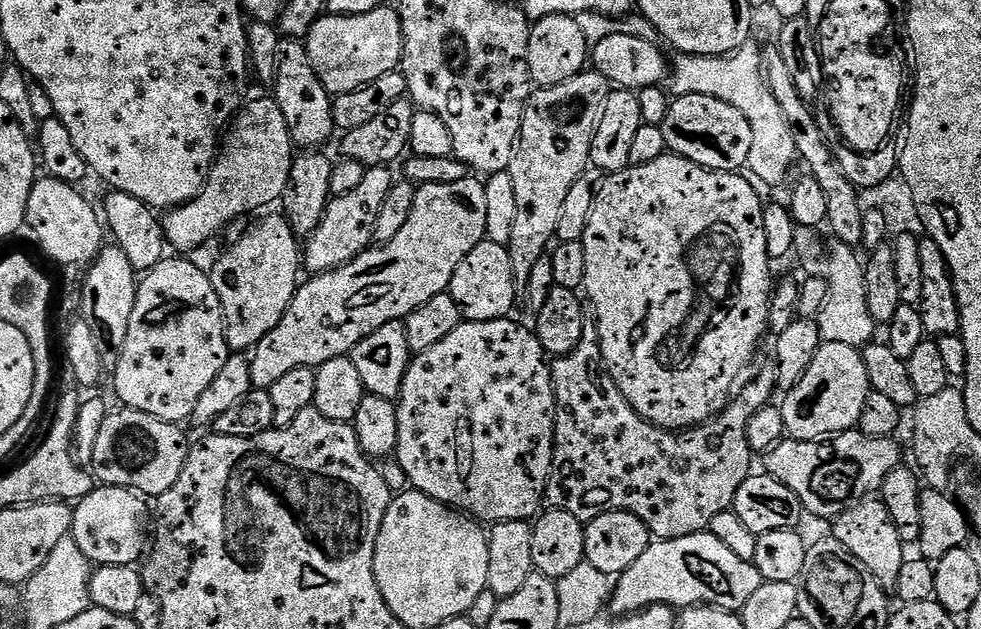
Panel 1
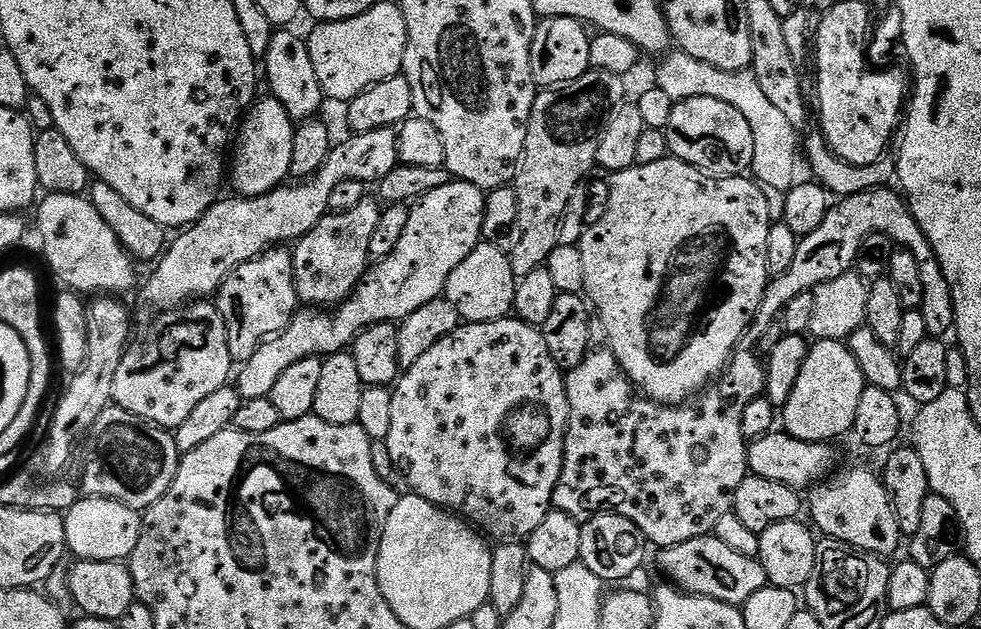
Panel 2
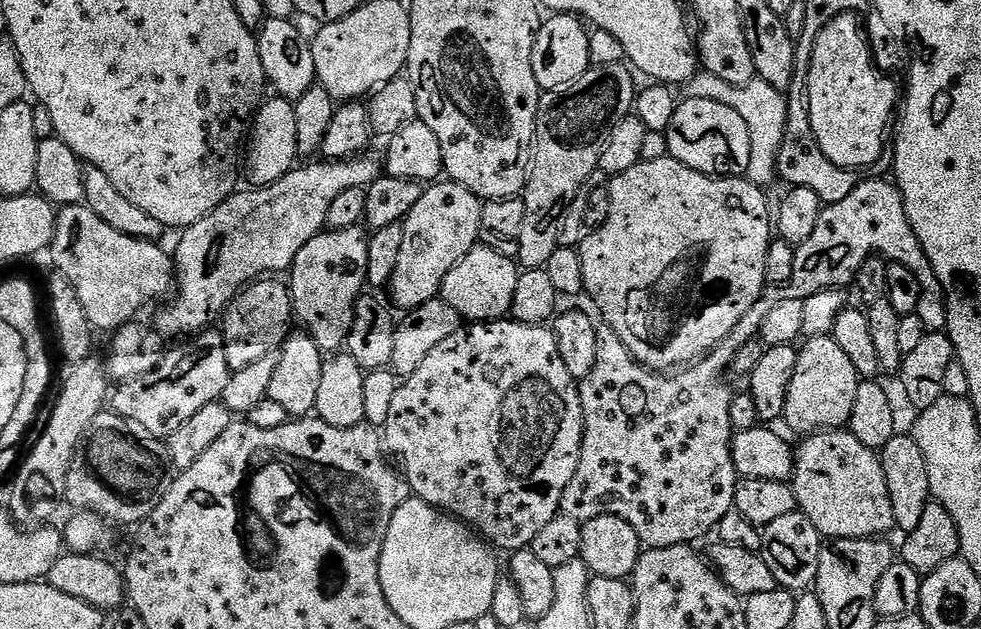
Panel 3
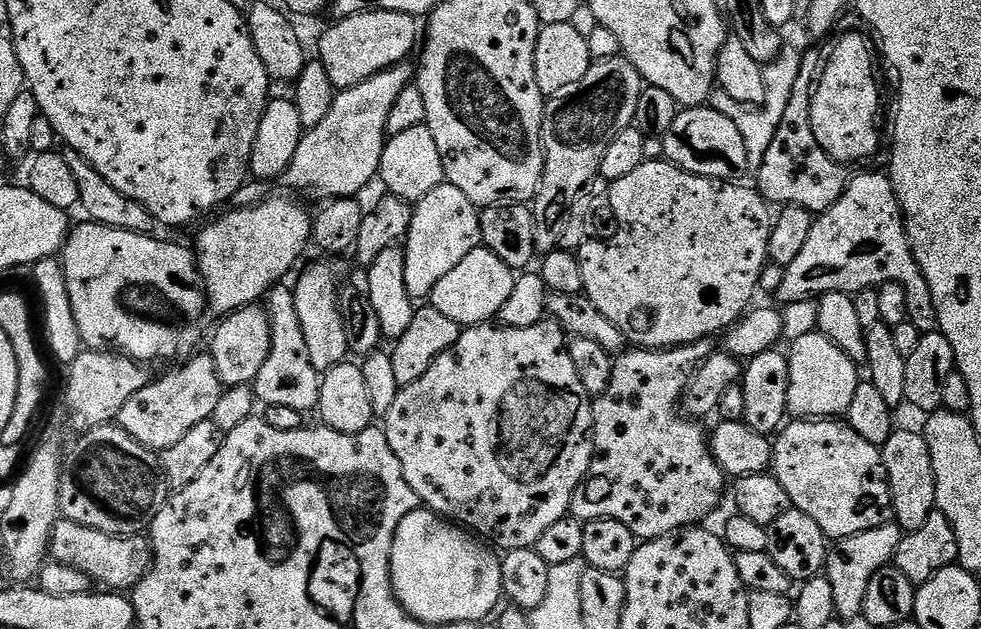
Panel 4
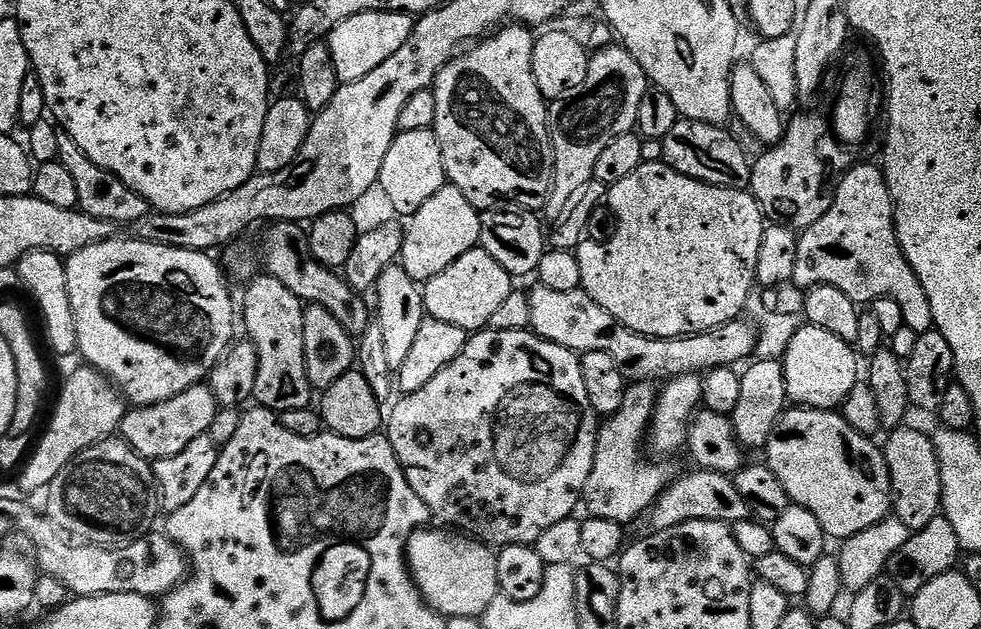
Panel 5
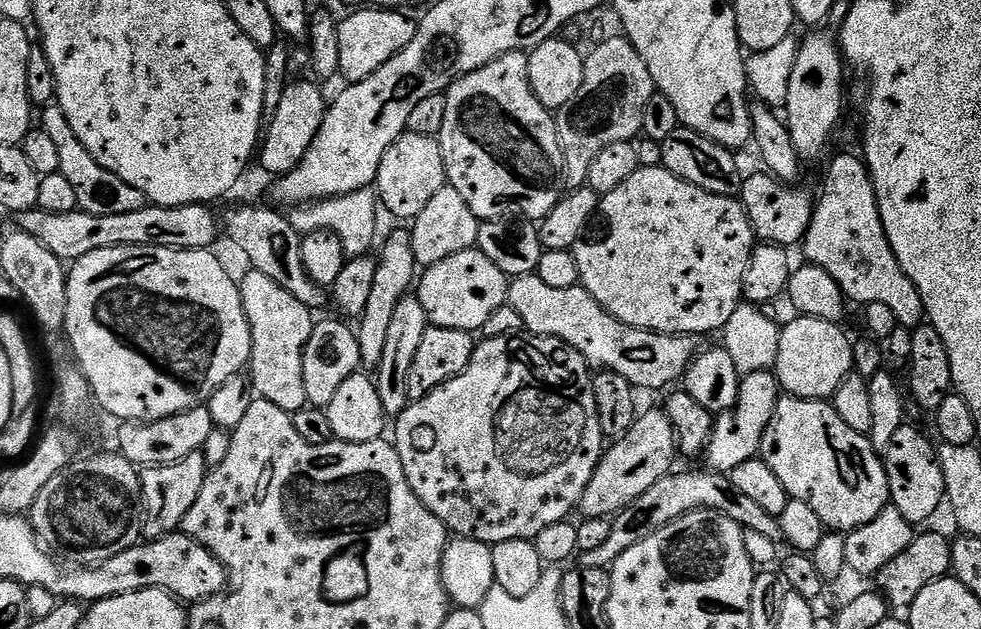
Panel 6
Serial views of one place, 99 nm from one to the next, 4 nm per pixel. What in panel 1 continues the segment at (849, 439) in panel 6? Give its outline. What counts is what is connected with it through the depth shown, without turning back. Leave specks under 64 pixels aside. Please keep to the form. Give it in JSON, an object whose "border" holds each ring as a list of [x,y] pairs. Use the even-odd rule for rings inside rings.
{"border":[[[869,498],[855,504],[853,508],[847,508],[840,516],[831,521],[831,539],[842,542],[870,574],[886,590],[895,589],[898,582],[898,573],[902,570],[906,559],[906,546],[902,538],[898,538],[898,530],[892,525],[890,510],[886,510],[883,500],[879,498]]]}

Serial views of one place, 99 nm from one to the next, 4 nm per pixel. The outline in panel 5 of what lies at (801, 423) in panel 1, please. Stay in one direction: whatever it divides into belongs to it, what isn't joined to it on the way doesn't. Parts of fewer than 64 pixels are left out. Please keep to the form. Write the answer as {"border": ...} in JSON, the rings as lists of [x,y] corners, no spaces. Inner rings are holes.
{"border":[[[805,323],[796,329],[794,338],[790,338],[790,346],[782,361],[789,401],[802,408],[839,409],[861,379],[862,364],[859,362],[855,347],[838,338],[838,334]]]}

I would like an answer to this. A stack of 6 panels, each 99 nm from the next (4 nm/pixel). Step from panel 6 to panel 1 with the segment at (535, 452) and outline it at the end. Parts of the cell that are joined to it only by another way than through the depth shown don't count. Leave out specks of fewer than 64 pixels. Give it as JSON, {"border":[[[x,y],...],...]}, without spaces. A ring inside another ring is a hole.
{"border":[[[516,318],[491,320],[490,322],[464,320],[458,326],[458,330],[452,331],[447,338],[442,338],[442,342],[430,346],[430,350],[415,353],[409,359],[408,369],[402,382],[402,390],[396,404],[396,413],[398,414],[398,442],[394,460],[400,463],[405,478],[412,483],[409,485],[415,491],[434,498],[439,504],[447,504],[448,507],[463,512],[488,526],[515,520],[531,521],[541,511],[542,505],[545,503],[544,491],[552,473],[556,399],[552,389],[552,369],[549,357],[531,327],[523,328]]]}

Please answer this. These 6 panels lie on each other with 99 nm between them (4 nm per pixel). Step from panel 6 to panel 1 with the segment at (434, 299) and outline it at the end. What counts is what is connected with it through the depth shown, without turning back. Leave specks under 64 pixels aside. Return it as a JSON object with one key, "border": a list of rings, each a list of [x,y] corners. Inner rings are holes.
{"border":[[[487,238],[474,246],[474,250],[458,262],[458,270],[454,270],[448,291],[452,293],[454,302],[458,302],[458,310],[464,320],[490,322],[511,317],[516,300],[518,304],[518,289],[507,247]]]}

